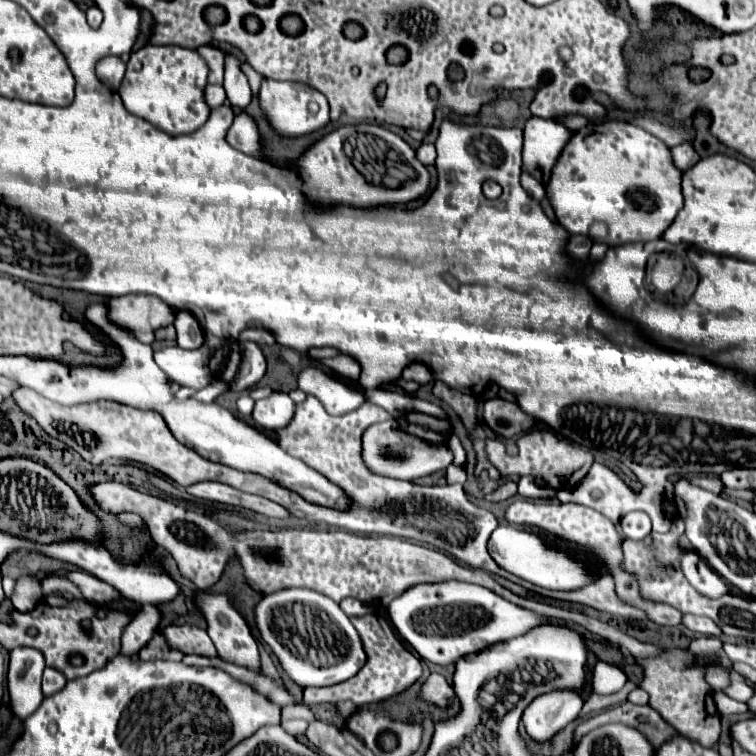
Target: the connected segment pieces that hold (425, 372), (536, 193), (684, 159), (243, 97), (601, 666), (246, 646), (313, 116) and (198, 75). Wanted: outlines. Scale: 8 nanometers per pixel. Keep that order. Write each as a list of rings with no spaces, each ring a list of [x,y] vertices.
[[[421,362],[409,364],[409,366],[403,370],[401,376],[403,376],[405,380],[415,380],[415,382],[419,382],[419,384],[427,384],[427,382],[433,380],[433,374],[429,372],[429,368],[427,368],[425,364],[421,364]]]
[[[521,174],[521,186],[525,188],[525,192],[529,192],[529,196],[533,196],[535,200],[543,200],[545,198],[545,188],[535,180],[531,178],[529,174]]]
[[[685,142],[685,144],[679,144],[679,146],[673,146],[671,148],[671,158],[673,158],[675,168],[679,168],[681,172],[685,172],[693,164],[697,164],[699,154],[693,150],[693,146],[689,142]]]
[[[225,56],[225,82],[223,88],[227,92],[227,98],[233,108],[245,110],[251,104],[251,88],[247,82],[247,76],[239,68],[239,60],[233,56]]]
[[[595,658],[591,674],[593,674],[591,690],[599,692],[599,694],[619,692],[625,686],[625,682],[627,682],[627,676],[625,676],[625,672],[619,666],[609,664],[609,662],[601,660],[601,658]]]
[[[197,592],[195,598],[193,598],[205,620],[207,620],[207,634],[211,636],[215,648],[217,648],[217,654],[227,660],[227,662],[233,662],[233,664],[239,664],[239,666],[247,666],[247,668],[253,668],[253,670],[259,670],[261,664],[259,664],[259,652],[257,652],[257,642],[247,626],[247,622],[243,620],[243,616],[231,606],[229,598],[225,594],[207,594],[207,592]]]
[[[263,80],[261,92],[259,92],[259,102],[261,102],[261,110],[263,110],[269,126],[283,138],[307,136],[329,124],[327,98],[319,90],[315,90],[307,84],[301,84],[301,82]]]
[[[143,46],[131,54],[117,92],[131,114],[151,122],[155,128],[167,134],[189,134],[203,126],[209,116],[209,106],[203,100],[207,72],[205,60],[195,50],[181,46]]]

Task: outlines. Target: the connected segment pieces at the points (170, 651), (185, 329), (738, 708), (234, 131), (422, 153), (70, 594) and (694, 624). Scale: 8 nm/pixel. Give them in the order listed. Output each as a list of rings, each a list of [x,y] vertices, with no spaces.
[[[155,632],[153,638],[149,640],[149,644],[145,644],[145,648],[141,648],[141,652],[137,654],[141,660],[181,660],[183,652],[179,652],[177,648],[171,648],[165,640],[165,636],[161,632]]]
[[[177,310],[173,326],[177,328],[177,344],[181,348],[189,350],[189,348],[199,348],[203,344],[203,328],[189,312]]]
[[[717,694],[715,698],[717,698],[717,708],[721,714],[745,714],[747,712],[747,704],[731,700],[725,694]]]
[[[245,112],[235,116],[235,122],[227,130],[225,140],[235,150],[239,150],[243,154],[249,154],[249,156],[255,156],[255,158],[261,158],[261,152],[259,152],[261,144],[259,144],[257,126],[255,126],[255,122]]]
[[[423,142],[423,144],[416,150],[416,156],[424,165],[434,165],[437,156],[435,145]]]
[[[59,574],[45,576],[41,580],[41,590],[43,590],[43,596],[47,596],[47,592],[55,592],[55,594],[67,598],[67,600],[85,600],[81,596],[81,590],[77,588],[77,584],[71,584],[69,578],[59,576]]]
[[[683,614],[683,626],[687,626],[687,628],[693,630],[693,632],[707,634],[707,636],[721,636],[721,630],[717,628],[717,624],[711,622],[709,618],[703,618],[703,616]]]

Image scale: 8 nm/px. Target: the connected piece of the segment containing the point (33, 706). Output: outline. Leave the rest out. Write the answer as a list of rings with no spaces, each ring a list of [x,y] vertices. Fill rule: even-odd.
[[[19,646],[11,650],[7,686],[9,686],[11,710],[19,720],[31,716],[45,698],[41,690],[43,668],[45,668],[45,656],[37,648]]]

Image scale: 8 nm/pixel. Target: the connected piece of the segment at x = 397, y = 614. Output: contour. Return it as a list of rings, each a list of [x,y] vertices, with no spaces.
[[[447,580],[441,584],[413,584],[403,596],[388,606],[388,618],[399,637],[411,644],[423,660],[433,664],[453,664],[461,656],[481,652],[487,646],[519,636],[539,624],[547,624],[545,616],[519,608],[489,588]]]

